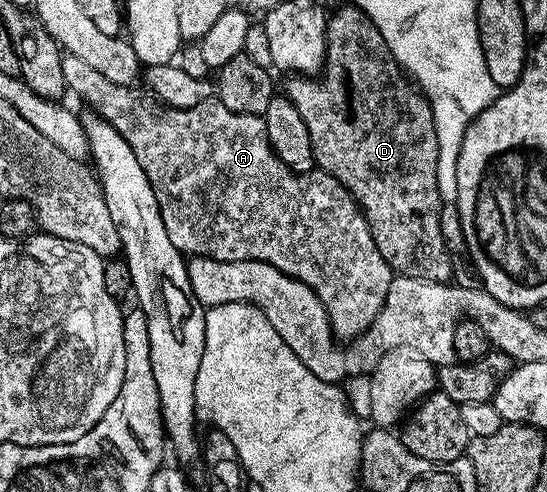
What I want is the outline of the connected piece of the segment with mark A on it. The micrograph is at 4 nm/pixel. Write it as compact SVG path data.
M64 54L61 62L66 88L72 92L73 90L76 91L88 103L87 107L91 111L104 120L108 120L110 126L114 126L114 130L118 130L118 134L122 134L122 138L126 138L126 142L130 142L130 150L134 150L142 170L146 170L146 178L150 178L150 186L154 190L154 198L158 198L158 206L162 214L162 222L166 226L166 234L170 234L170 242L174 242L174 246L179 252L187 254L189 257L205 256L206 258L221 260L222 262L242 262L243 260L266 262L270 266L282 270L287 276L293 276L296 280L300 280L306 286L310 286L316 291L328 315L328 321L332 327L332 335L336 337L337 341L352 342L364 335L364 331L376 321L376 315L379 314L386 302L394 273L386 262L386 258L382 258L382 254L378 254L378 246L374 246L374 234L370 234L370 226L366 222L364 213L360 211L359 204L334 177L319 170L292 172L288 169L277 158L270 146L266 122L263 116L238 114L237 112L226 110L226 106L222 106L219 98L198 102L198 106L193 108L169 108L167 104L156 99L155 96L147 91L141 90L139 92L139 87L110 82L110 78L102 78L102 74L98 74L98 70L94 70L94 66L89 66L87 62L82 62L82 58L74 58Z

